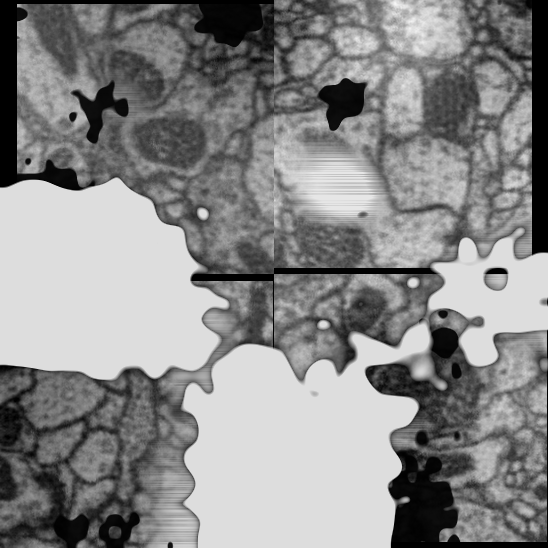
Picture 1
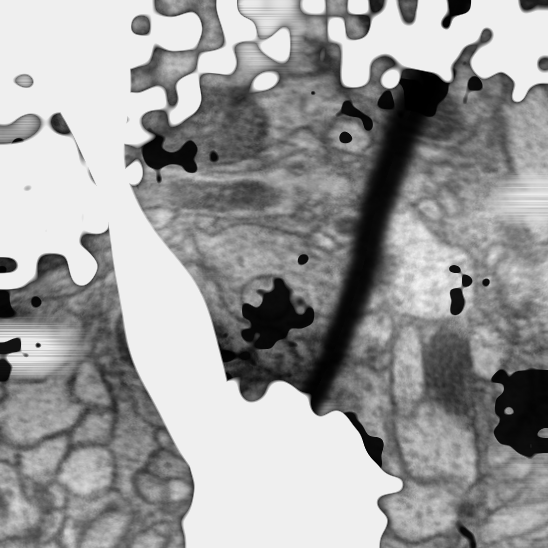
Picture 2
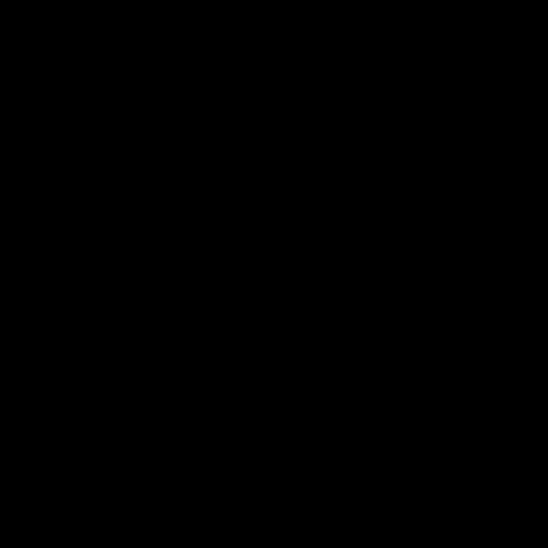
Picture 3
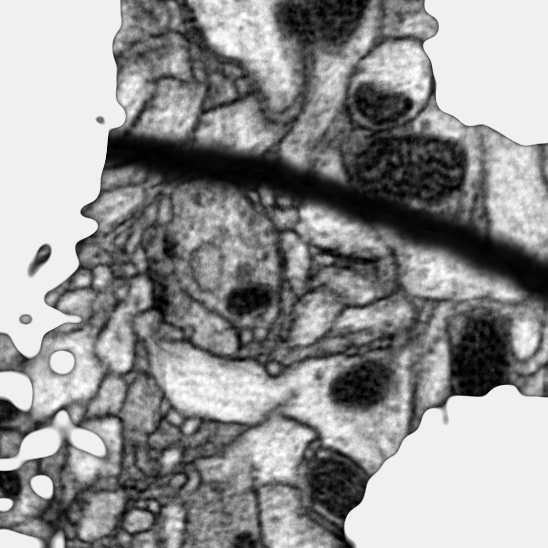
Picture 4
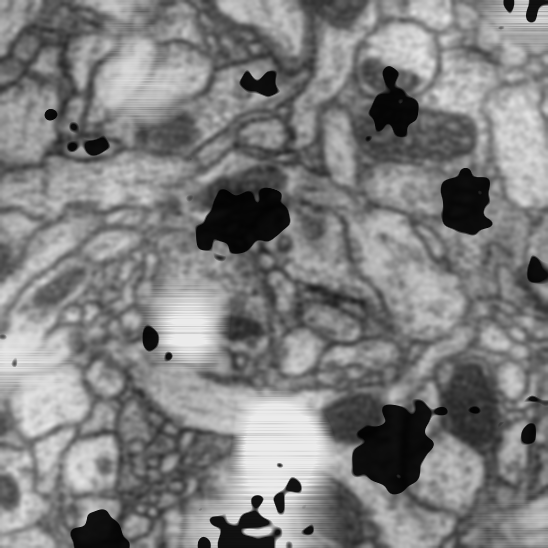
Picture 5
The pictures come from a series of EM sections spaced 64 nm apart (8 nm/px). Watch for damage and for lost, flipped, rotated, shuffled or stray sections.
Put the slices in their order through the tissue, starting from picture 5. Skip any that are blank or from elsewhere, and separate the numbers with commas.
5, 4, 2, 1

